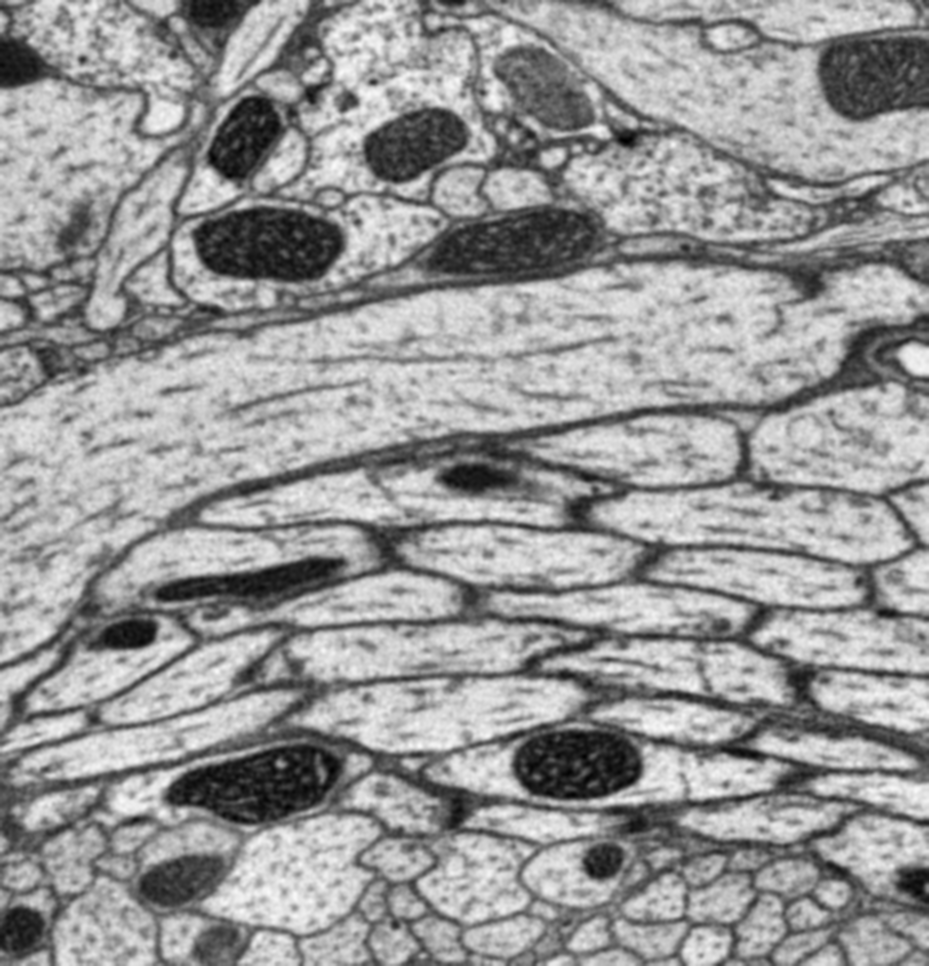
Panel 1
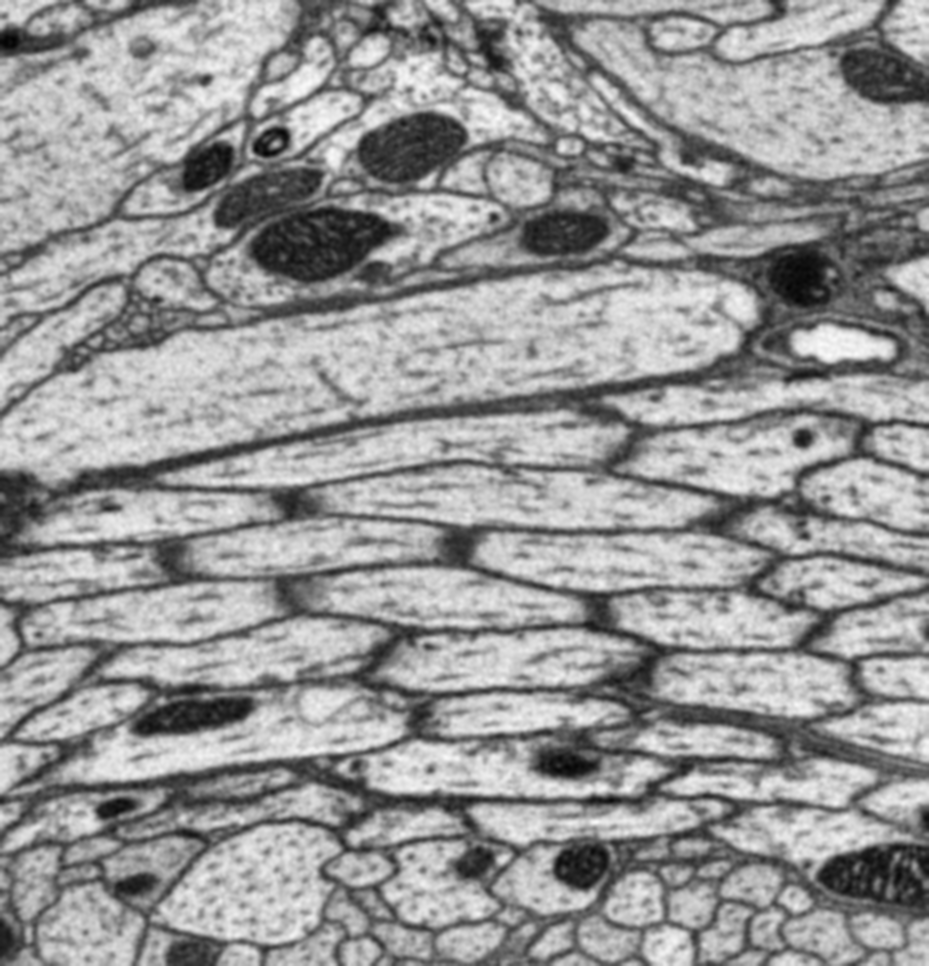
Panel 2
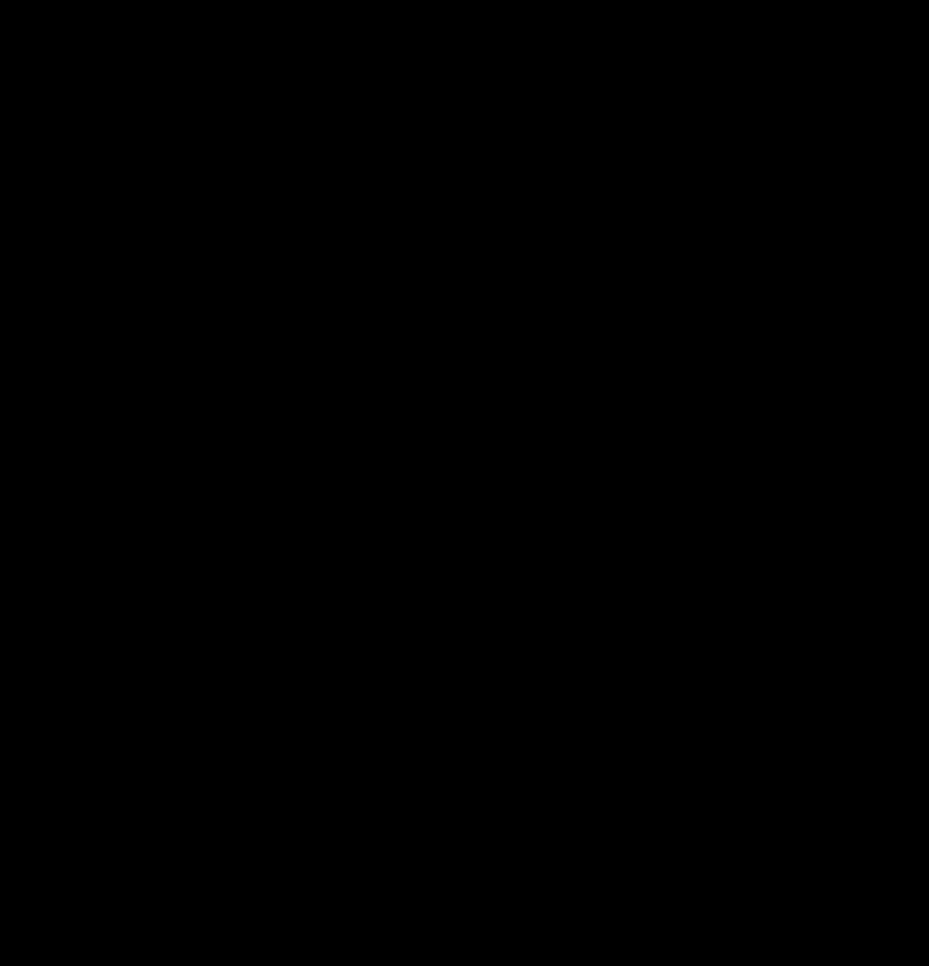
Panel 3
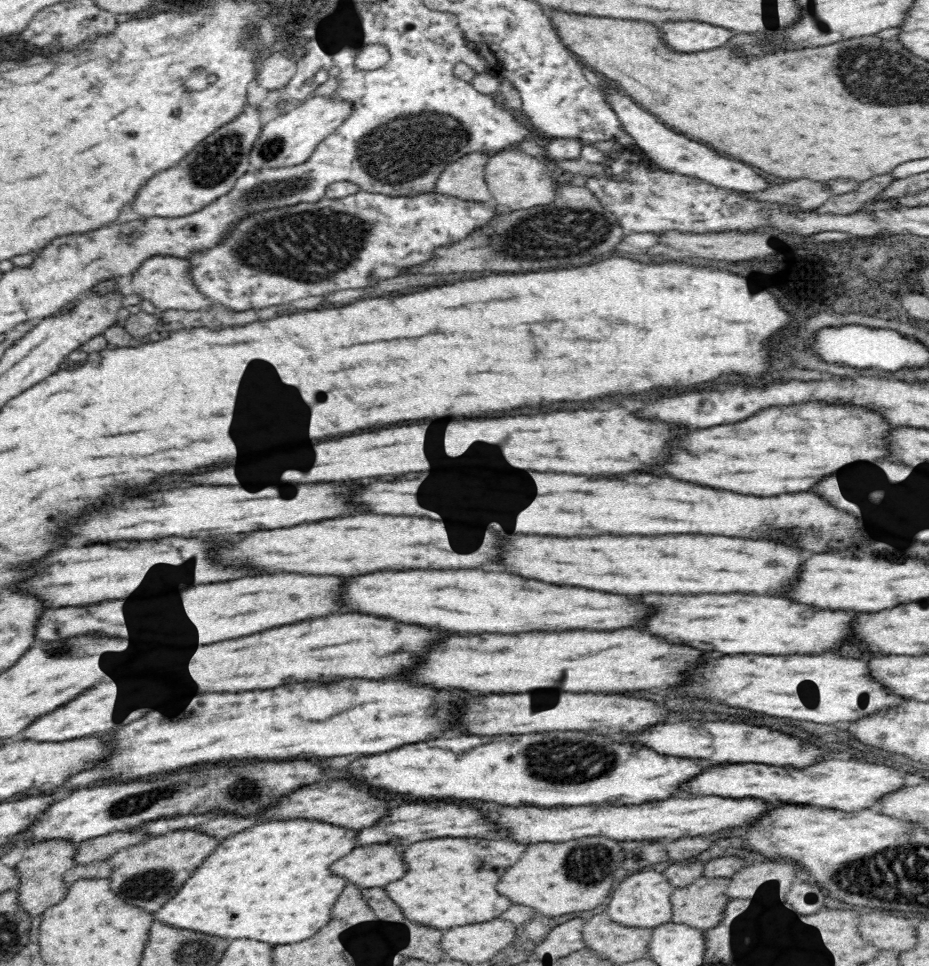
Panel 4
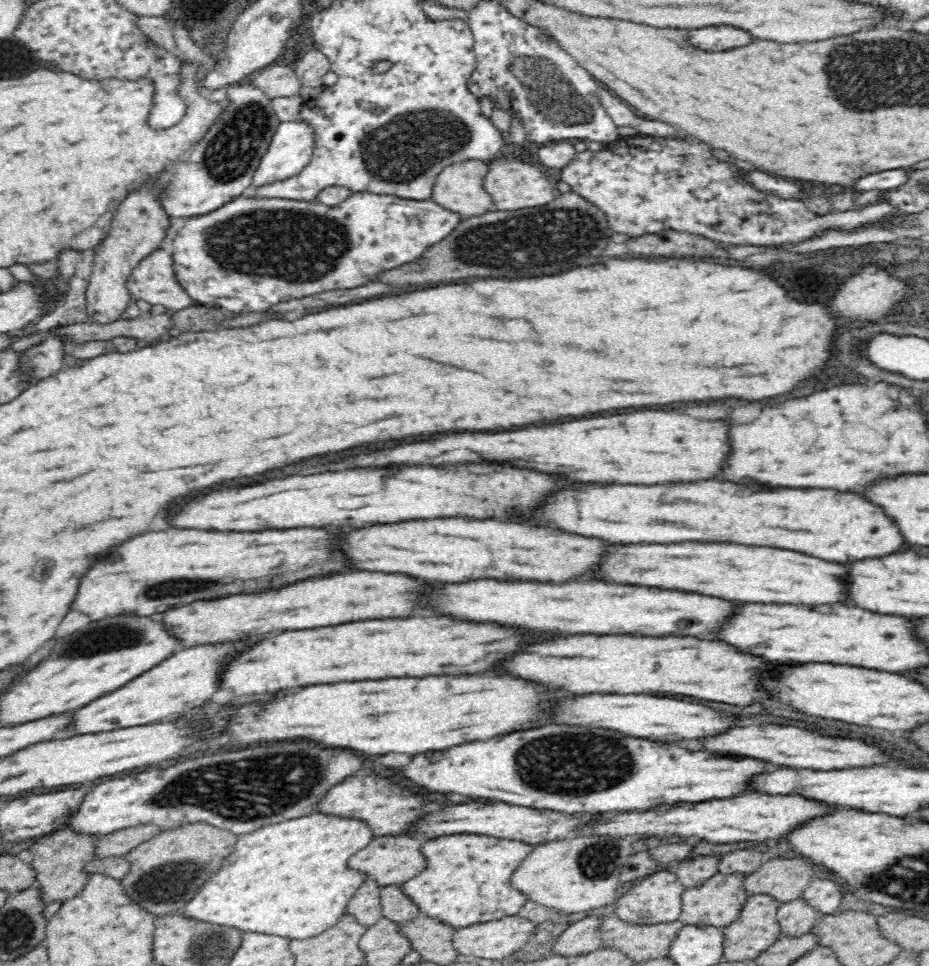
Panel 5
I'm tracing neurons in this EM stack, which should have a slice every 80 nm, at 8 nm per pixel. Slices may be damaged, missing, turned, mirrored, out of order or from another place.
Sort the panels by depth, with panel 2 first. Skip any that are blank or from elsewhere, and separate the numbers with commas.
2, 4, 5, 1

